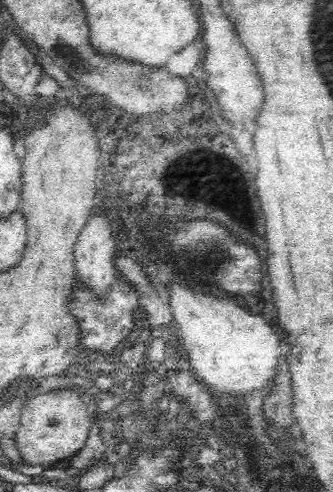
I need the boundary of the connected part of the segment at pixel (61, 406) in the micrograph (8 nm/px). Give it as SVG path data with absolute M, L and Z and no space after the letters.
M74 388L50 391L32 396L21 410L20 428L16 432L16 445L20 455L30 465L70 460L84 447L90 428L90 416Z

